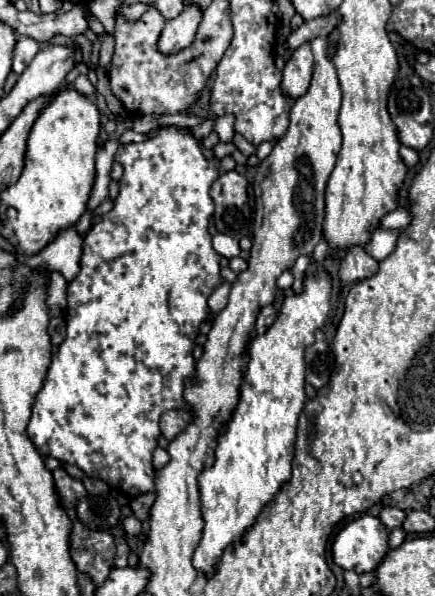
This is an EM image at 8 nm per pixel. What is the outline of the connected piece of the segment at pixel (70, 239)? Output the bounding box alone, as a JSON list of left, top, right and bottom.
[17,226,83,282]

